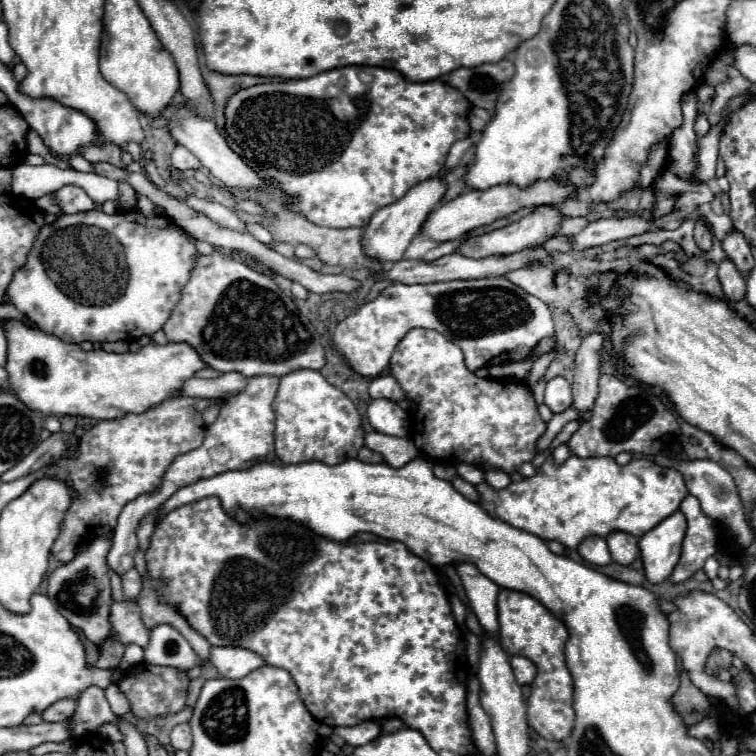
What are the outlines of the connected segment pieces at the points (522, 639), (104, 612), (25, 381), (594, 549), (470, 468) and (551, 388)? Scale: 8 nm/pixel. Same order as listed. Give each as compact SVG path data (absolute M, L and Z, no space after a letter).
M501 589L497 597L499 611L499 643L509 655L523 655L531 659L537 667L535 681L531 683L531 695L527 701L527 723L529 727L547 741L563 741L571 735L575 711L573 711L573 691L571 673L565 663L565 643L567 627L561 619L543 609L543 605L527 593Z
M101 535L99 539L93 539L87 551L75 555L75 559L61 565L49 575L49 589L47 589L47 595L55 603L59 613L73 627L81 629L85 637L97 647L109 637L109 607L113 603L107 563L105 563L109 549L111 549L111 535Z
M7 321L7 373L17 397L43 417L75 415L91 419L117 419L127 413L143 413L159 403L179 397L179 387L207 363L189 343L149 343L139 351L107 353L103 349L83 351L77 343L65 343L37 327Z
M589 535L583 539L583 543L577 547L579 555L593 563L593 565L607 565L611 563L611 553L607 549L607 543L603 537L597 537L597 535Z
M459 463L456 466L456 469L459 475L464 480L471 483L474 486L485 481L483 471L481 471L481 469L479 469L478 467L475 467L474 465Z
M555 377L551 381L547 381L547 389L545 389L545 405L553 411L553 413L563 413L567 407L571 407L571 385L567 379L563 377Z

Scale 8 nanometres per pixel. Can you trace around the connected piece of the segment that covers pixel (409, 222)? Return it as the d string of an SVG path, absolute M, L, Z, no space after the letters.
M439 173L419 185L415 185L411 191L407 191L405 197L395 201L393 205L387 205L379 209L373 219L369 221L365 233L363 233L363 247L369 257L379 259L381 263L393 263L399 261L407 249L407 245L413 241L413 237L421 231L423 223L427 221L427 215L439 205L447 191L447 175Z

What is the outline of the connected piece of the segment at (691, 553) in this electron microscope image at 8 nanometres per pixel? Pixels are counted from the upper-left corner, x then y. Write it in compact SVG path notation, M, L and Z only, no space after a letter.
M687 495L681 503L681 513L687 517L687 533L683 539L681 559L671 573L671 583L683 583L699 571L707 557L717 553L717 525L701 513L699 501Z

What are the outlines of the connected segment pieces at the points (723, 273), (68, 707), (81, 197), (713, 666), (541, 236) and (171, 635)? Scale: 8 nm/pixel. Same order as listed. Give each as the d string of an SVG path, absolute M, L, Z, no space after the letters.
M723 259L719 265L719 281L723 285L723 291L727 299L743 299L745 297L745 277L735 267L731 259Z
M61 699L59 703L53 703L51 707L47 707L47 711L43 711L43 721L67 721L71 719L73 711L75 711L75 701L73 699Z
M75 185L61 187L59 191L55 191L51 195L53 195L55 203L61 207L61 213L83 213L83 211L91 211L95 207L93 199L81 187L75 187Z
M715 649L715 651L709 655L707 663L705 663L705 671L707 671L709 675L717 675L719 669L731 669L731 659L733 659L733 655L731 655L729 651L725 651L725 649Z
M541 205L535 211L531 211L529 215L521 217L519 221L515 221L515 223L503 227L503 229L497 229L497 231L491 231L487 235L471 237L471 239L463 241L461 251L467 257L483 259L483 257L489 257L489 255L511 255L511 253L517 253L517 251L523 251L523 249L531 249L531 247L537 247L537 245L543 245L545 241L549 241L559 231L563 219L565 219L565 215L561 211L557 211L555 207Z
M157 625L149 631L149 645L145 647L145 663L171 665L177 669L193 669L199 659L187 639L171 625Z

